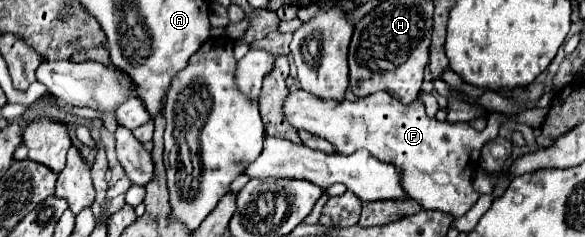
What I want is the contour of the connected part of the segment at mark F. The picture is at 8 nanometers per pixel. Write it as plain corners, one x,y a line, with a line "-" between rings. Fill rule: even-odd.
305,90
291,92
287,98
287,120
297,130
307,130
327,138
339,154
353,154
359,148
369,150
381,162
393,164
401,176
401,186
409,198
423,206
423,210
441,210
453,218
463,216
479,198
473,188
473,176
479,168
479,154
483,144
497,138
501,124
499,114
487,118
487,128
477,132
467,122
437,122
425,114
423,100
403,106
387,92
377,92
355,102
323,100

